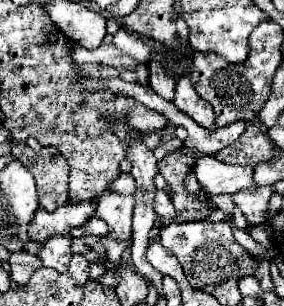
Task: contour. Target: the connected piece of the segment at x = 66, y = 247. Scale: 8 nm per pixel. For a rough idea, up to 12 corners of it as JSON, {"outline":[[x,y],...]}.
{"outline":[[55,235],[43,243],[43,267],[67,273],[71,237]]}

